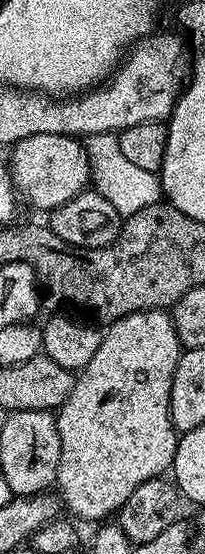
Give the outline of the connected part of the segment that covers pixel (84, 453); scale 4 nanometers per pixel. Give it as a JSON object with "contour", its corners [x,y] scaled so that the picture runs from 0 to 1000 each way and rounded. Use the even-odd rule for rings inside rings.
{"contour":[[[800,558],[683,560],[527,583],[493,605],[483,635],[463,635],[444,657],[371,677],[346,715],[268,747],[298,789],[268,877],[298,883],[293,904],[361,928],[361,937],[420,935],[473,946],[527,937],[512,935],[527,928],[566,930],[678,874],[790,861],[839,843],[873,780],[844,771],[824,731],[834,693],[888,637],[863,583],[839,565]]]}

